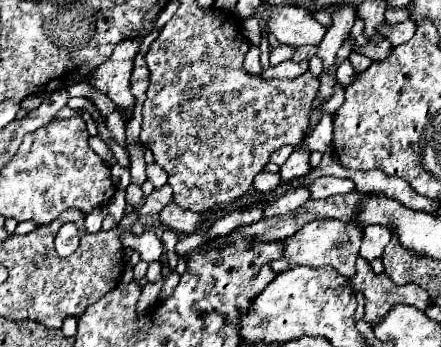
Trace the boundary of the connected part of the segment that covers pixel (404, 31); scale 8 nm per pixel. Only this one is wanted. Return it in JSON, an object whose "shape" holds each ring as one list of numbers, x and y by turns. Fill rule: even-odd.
{"shape":[[408,19,408,21,404,21,404,23,396,23,396,25,382,23,376,33,382,35,382,37,386,37,392,45,396,46,412,39,414,31,416,31,416,25,412,23,412,19]]}

